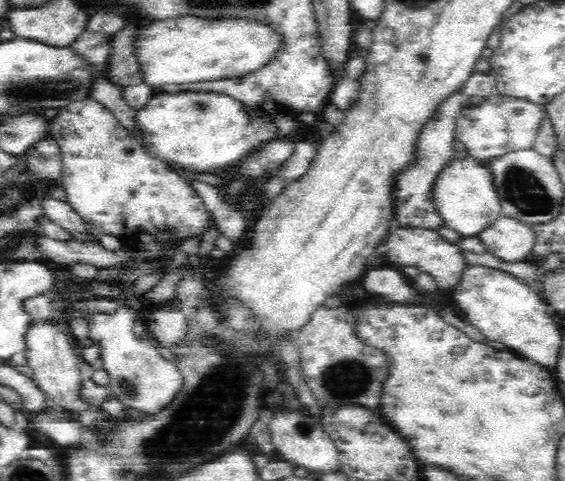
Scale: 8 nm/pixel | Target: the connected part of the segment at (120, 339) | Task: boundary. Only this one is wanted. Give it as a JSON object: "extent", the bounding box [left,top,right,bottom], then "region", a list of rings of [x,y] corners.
{"extent":[88,306,185,420],"region":[[[122,306],[114,314],[92,315],[88,336],[94,342],[102,343],[101,367],[110,374],[110,383],[107,387],[112,390],[116,400],[120,401],[124,407],[133,408],[136,412],[140,412],[141,416],[149,418],[149,420],[156,420],[179,400],[182,390],[185,388],[185,376],[176,362],[170,362],[158,354],[155,344],[147,335],[137,338],[132,333],[132,327],[136,321],[136,314],[127,306]]]}

